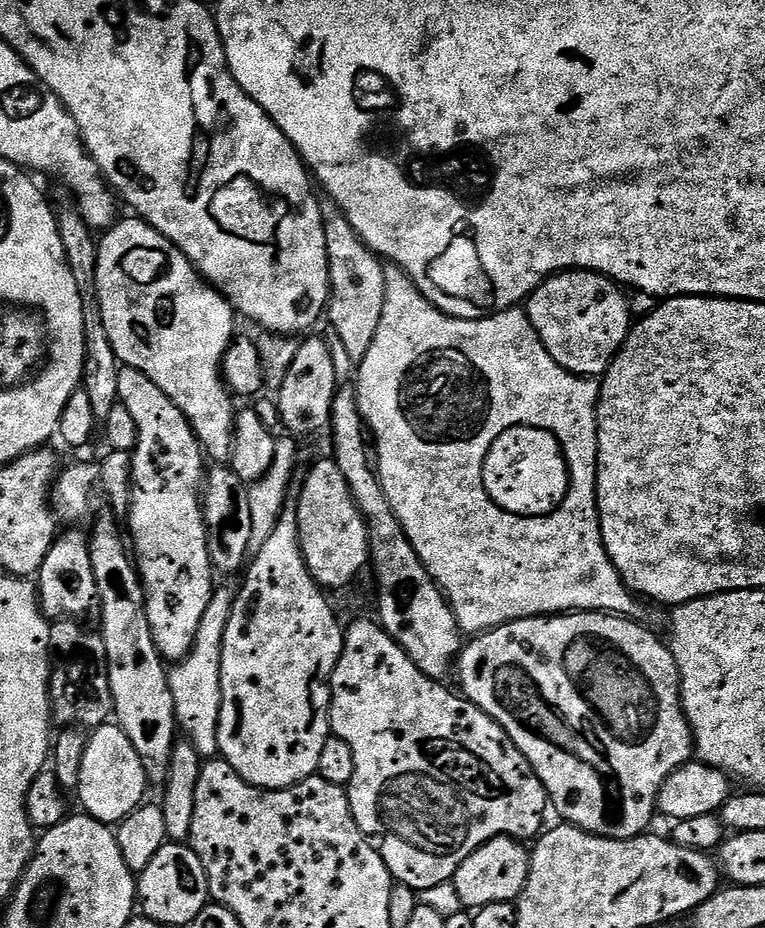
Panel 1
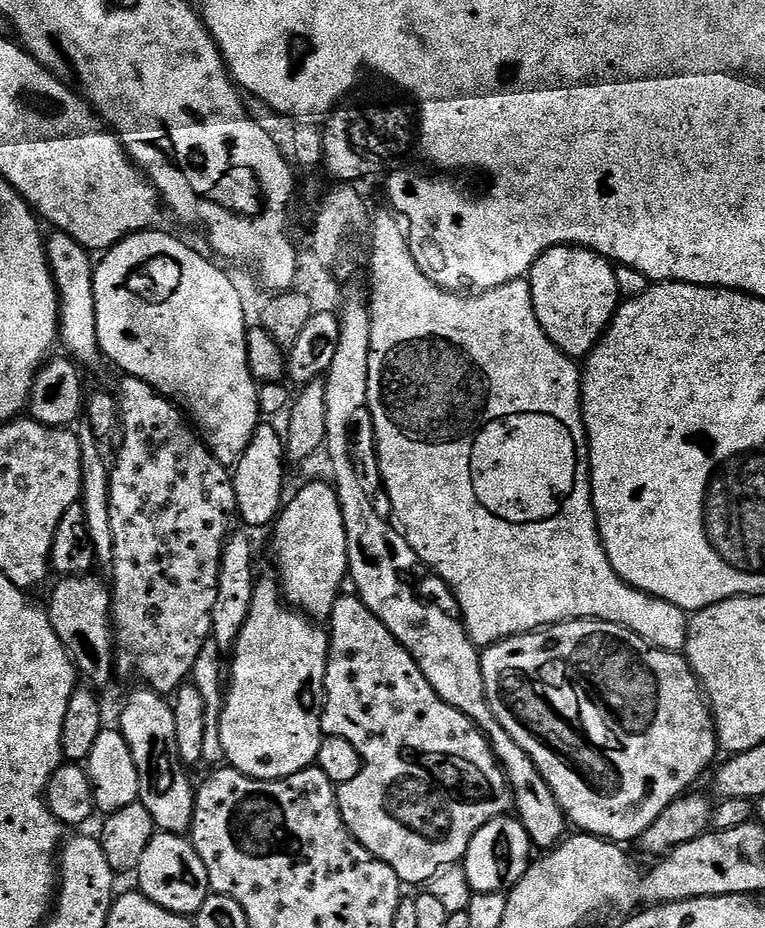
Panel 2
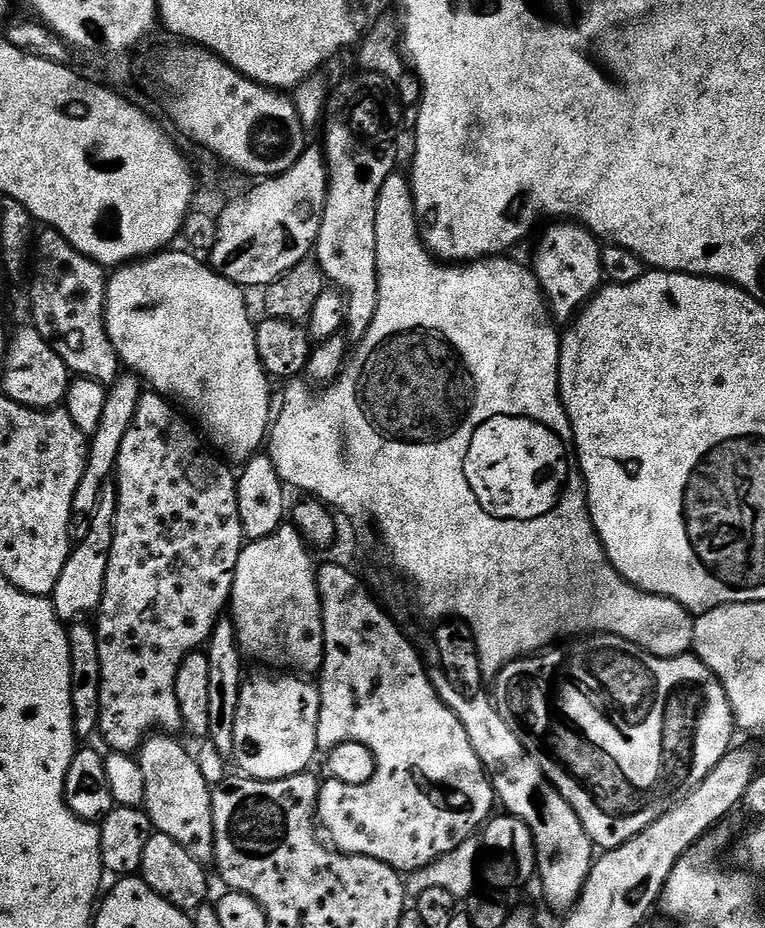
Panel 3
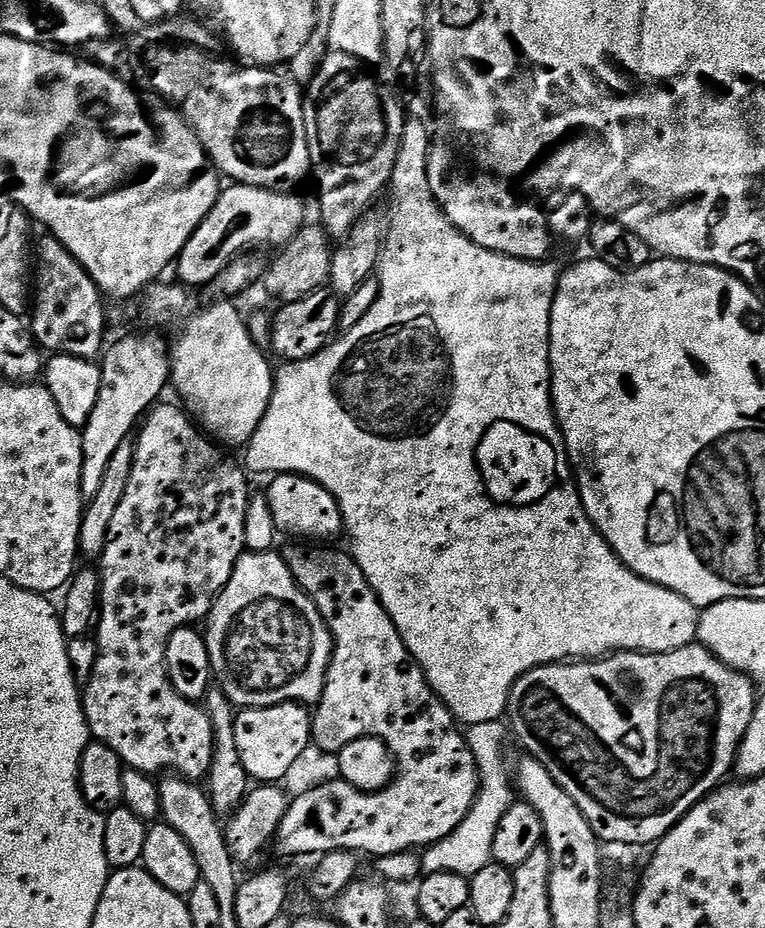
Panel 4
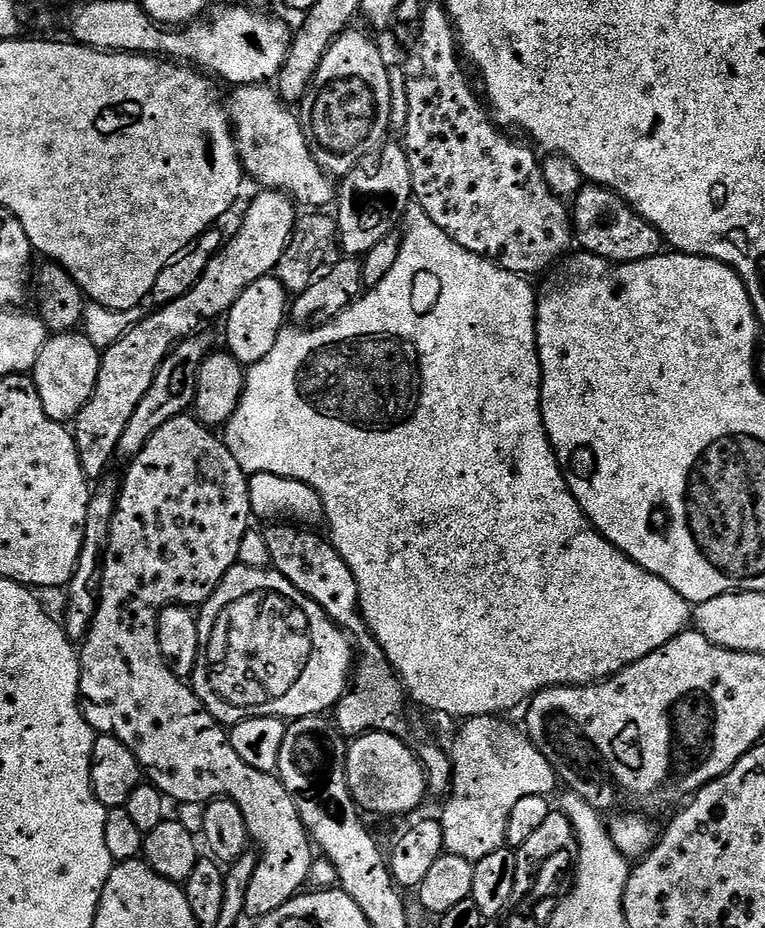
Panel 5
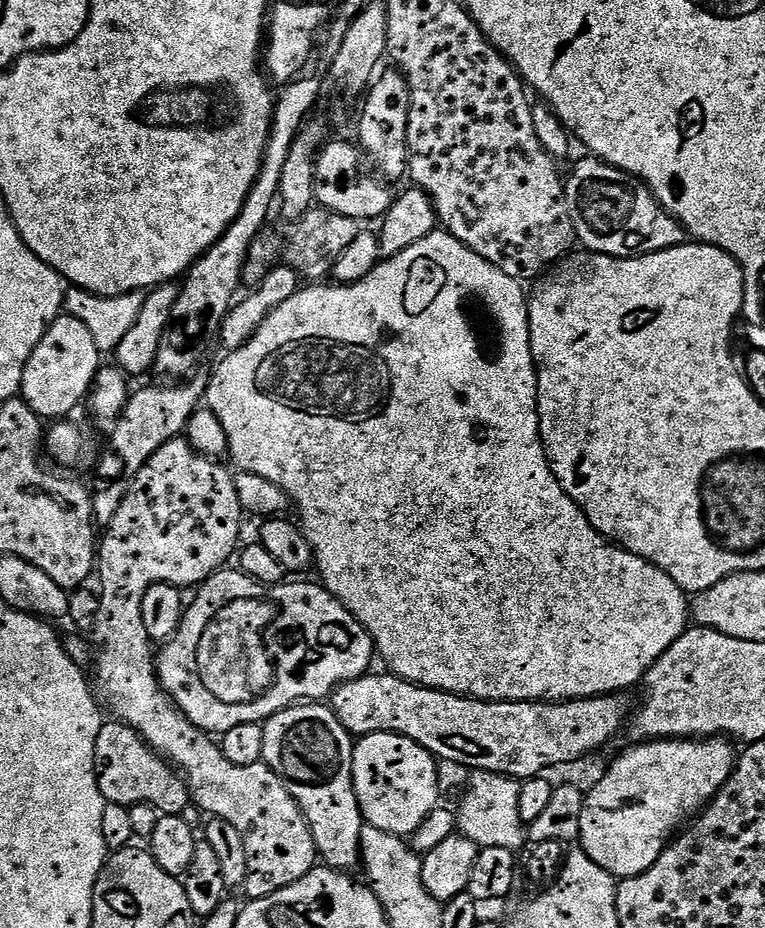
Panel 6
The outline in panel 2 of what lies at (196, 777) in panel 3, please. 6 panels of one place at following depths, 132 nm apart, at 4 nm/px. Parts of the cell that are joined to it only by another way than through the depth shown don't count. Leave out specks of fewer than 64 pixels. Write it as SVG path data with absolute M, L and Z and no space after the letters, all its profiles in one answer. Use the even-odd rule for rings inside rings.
M147 686L129 698L120 712L118 730L134 754L134 766L138 766L140 779L140 798L138 803L150 810L150 818L162 832L184 834L191 829L196 805L194 780L188 777L189 765L182 762L178 754L178 734L174 730L172 704L161 693L152 691Z

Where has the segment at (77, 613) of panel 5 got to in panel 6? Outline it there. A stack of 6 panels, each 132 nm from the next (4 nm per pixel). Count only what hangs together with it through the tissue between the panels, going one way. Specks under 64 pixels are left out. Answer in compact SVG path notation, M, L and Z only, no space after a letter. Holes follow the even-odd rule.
M193 375L187 382L169 383L172 384L169 388L140 388L137 392L135 389L129 395L126 406L111 425L112 452L124 464L119 464L114 457L108 456L105 460L103 457L94 468L97 478L104 483L100 492L91 493L92 514L97 525L107 526L114 514L118 514L118 506L122 506L128 485L138 470L142 470L142 466L146 466L146 462L150 462L150 458L154 458L154 454L166 446L166 442L185 435L192 416L201 407L208 390L209 377L200 375Z

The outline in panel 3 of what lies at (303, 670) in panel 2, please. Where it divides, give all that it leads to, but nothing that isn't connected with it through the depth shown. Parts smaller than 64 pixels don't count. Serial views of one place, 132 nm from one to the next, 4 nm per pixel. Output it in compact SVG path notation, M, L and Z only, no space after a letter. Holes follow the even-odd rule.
M272 674L276 676L256 676L245 683L244 689L240 691L238 702L238 718L234 718L234 750L232 756L241 773L246 776L253 776L256 780L281 780L287 776L293 776L299 772L307 772L313 766L312 759L316 756L316 739L321 739L322 733L318 730L318 714L320 713L320 689L311 679L300 674Z

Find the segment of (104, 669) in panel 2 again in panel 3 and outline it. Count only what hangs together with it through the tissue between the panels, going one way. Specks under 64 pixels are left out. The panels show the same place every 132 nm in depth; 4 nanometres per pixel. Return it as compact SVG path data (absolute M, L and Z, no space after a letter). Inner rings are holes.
M105 482L100 488L100 497L92 519L88 522L86 538L75 541L74 547L66 558L66 566L62 566L62 575L58 577L58 586L54 586L51 602L56 608L58 618L62 622L76 622L89 612L95 613L102 602L102 594L106 586L106 566L110 562L110 550L114 546L114 526L118 510L118 494L116 485Z

